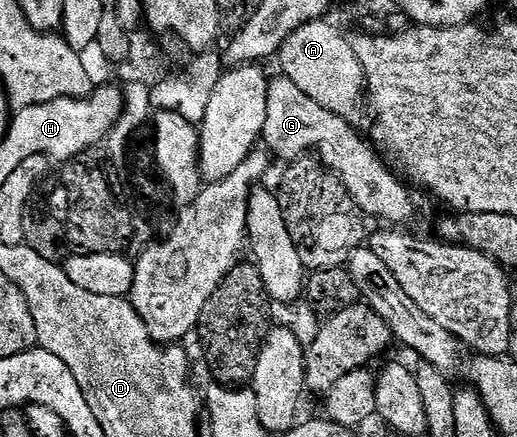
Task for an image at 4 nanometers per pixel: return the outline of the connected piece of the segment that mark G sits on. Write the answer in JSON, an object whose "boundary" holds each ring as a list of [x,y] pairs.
{"boundary":[[[276,75],[269,80],[263,144],[268,144],[267,148],[273,154],[276,152],[278,156],[285,157],[288,163],[297,157],[315,154],[330,172],[336,174],[346,191],[350,191],[350,199],[354,199],[369,218],[377,217],[384,221],[380,223],[391,223],[396,227],[407,226],[404,224],[416,213],[416,205],[412,202],[413,190],[384,166],[383,159],[360,138],[359,132],[361,130],[349,125],[346,119],[314,103],[314,99],[290,83],[288,77]]]}

